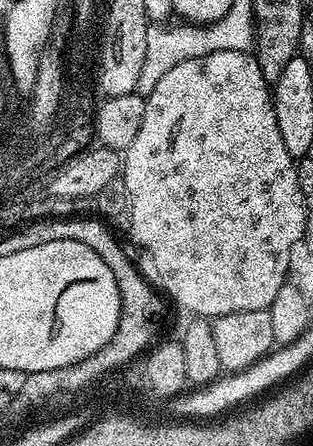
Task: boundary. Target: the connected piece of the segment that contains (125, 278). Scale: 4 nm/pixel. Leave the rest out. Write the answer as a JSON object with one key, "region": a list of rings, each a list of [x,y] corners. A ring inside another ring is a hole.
{"region":[[[94,216],[94,224],[86,224],[86,228],[78,228],[78,241],[94,248],[106,264],[110,264],[110,272],[114,272],[114,280],[122,292],[122,309],[120,311],[120,323],[116,334],[104,345],[108,354],[104,354],[104,370],[120,364],[128,356],[132,356],[144,342],[157,337],[161,333],[160,321],[164,318],[164,302],[161,291],[155,285],[152,286],[140,275],[140,270],[128,259],[126,251],[120,247],[117,235],[99,217]]]}

